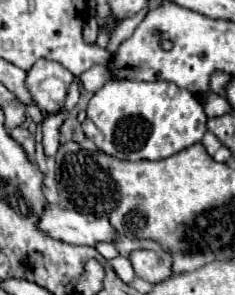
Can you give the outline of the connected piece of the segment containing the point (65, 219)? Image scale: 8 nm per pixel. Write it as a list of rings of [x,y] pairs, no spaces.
[[[54,203],[48,207],[48,211],[44,211],[38,227],[54,239],[70,245],[96,245],[102,241],[114,243],[118,239],[118,231],[106,217],[66,211]]]

